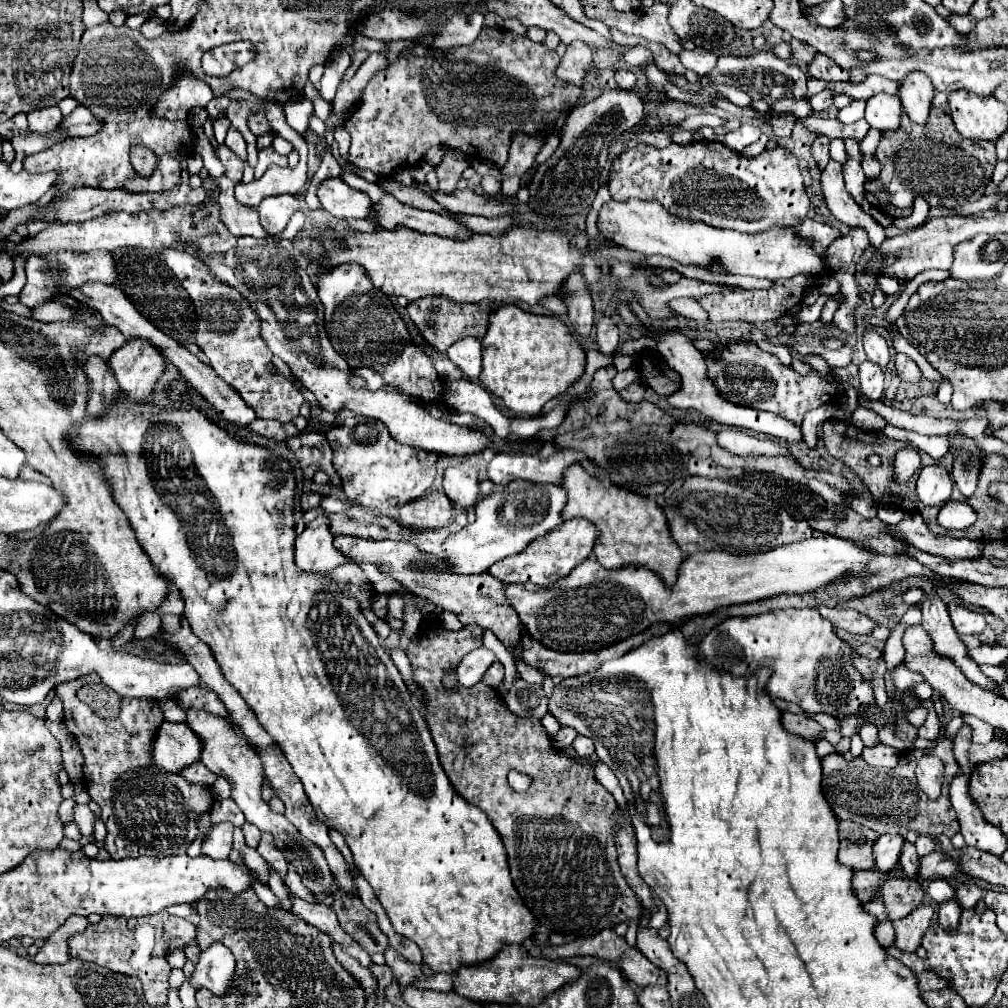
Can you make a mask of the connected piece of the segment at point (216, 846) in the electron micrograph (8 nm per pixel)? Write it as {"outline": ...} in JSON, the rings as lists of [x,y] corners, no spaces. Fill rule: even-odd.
{"outline":[[[219,823],[215,825],[207,837],[201,843],[201,851],[207,857],[213,859],[227,859],[233,843],[233,825],[231,823]]]}

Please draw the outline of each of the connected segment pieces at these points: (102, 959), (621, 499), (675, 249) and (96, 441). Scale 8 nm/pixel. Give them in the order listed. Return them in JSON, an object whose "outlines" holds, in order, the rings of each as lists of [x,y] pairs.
{"outlines":[[[[157,913],[139,919],[103,917],[97,925],[87,925],[85,931],[71,935],[67,943],[71,957],[95,963],[115,973],[137,977],[143,983],[147,1003],[161,1007],[167,1005],[169,993],[167,977],[171,973],[171,965],[167,963],[167,953],[171,949],[185,949],[187,945],[195,945],[195,933],[197,927],[191,921],[173,917],[169,913]]],[[[573,465],[565,471],[563,487],[569,497],[563,509],[563,517],[583,517],[599,527],[601,537],[595,543],[593,553],[605,569],[613,571],[631,565],[647,567],[657,573],[665,585],[673,585],[677,581],[677,573],[685,561],[685,553],[679,549],[679,545],[675,545],[665,513],[655,501],[639,493],[627,491],[611,483],[607,477],[589,477],[579,465]]],[[[627,199],[627,201],[607,201],[597,219],[597,229],[609,235],[619,247],[637,251],[641,255],[667,255],[683,265],[707,267],[711,259],[719,259],[729,273],[767,277],[771,281],[793,277],[797,273],[819,275],[823,273],[823,261],[813,253],[809,243],[795,237],[795,229],[773,227],[759,235],[745,235],[731,229],[715,229],[705,223],[693,223],[689,219],[679,219],[665,211],[657,201]]],[[[121,397],[121,399],[117,401],[117,405],[111,409],[111,413],[109,413],[107,417],[103,417],[103,419],[89,419],[89,421],[85,421],[83,425],[75,427],[73,431],[75,431],[75,437],[73,437],[73,447],[75,447],[75,449],[85,451],[85,453],[101,455],[101,459],[103,459],[103,463],[105,463],[105,475],[109,477],[109,481],[111,481],[111,485],[113,485],[115,501],[119,503],[119,507],[121,507],[123,511],[127,511],[127,519],[129,519],[129,523],[131,523],[131,527],[133,527],[133,531],[135,531],[135,535],[137,535],[141,547],[143,547],[145,553],[151,557],[153,565],[155,565],[161,573],[165,573],[165,575],[167,575],[167,577],[169,577],[169,579],[181,589],[181,595],[183,595],[183,599],[185,599],[185,617],[187,617],[187,621],[191,623],[193,633],[195,633],[199,639],[203,639],[203,641],[211,647],[211,651],[215,653],[215,659],[217,659],[217,663],[221,665],[221,671],[223,671],[223,675],[227,677],[227,681],[229,681],[229,683],[241,693],[241,697],[247,701],[247,705],[255,711],[259,723],[261,723],[261,725],[265,727],[265,731],[273,737],[273,741],[281,747],[283,755],[287,757],[287,761],[291,763],[293,771],[295,771],[297,777],[301,779],[301,783],[303,783],[303,787],[305,787],[305,793],[307,793],[307,797],[309,797],[309,801],[311,801],[311,805],[313,805],[313,809],[315,809],[319,821],[325,821],[327,827],[337,829],[337,831],[345,837],[345,843],[349,845],[349,849],[351,849],[351,853],[353,853],[353,863],[355,863],[355,867],[363,873],[363,877],[365,877],[365,879],[369,881],[369,885],[373,887],[373,891],[375,891],[379,903],[381,903],[383,909],[387,911],[387,917],[389,917],[393,929],[395,929],[399,935],[403,935],[403,937],[415,941],[415,943],[421,947],[423,963],[425,963],[431,971],[435,971],[435,973],[437,973],[437,971],[443,971],[443,973],[457,973],[459,965],[479,965],[479,961],[487,961],[489,957],[497,955],[497,951],[503,949],[503,945],[513,945],[513,943],[515,943],[515,945],[523,945],[525,939],[533,939],[533,935],[535,935],[535,927],[537,927],[537,921],[535,921],[533,913],[527,909],[527,905],[523,905],[523,899],[519,897],[519,893],[517,893],[517,889],[515,889],[515,885],[513,885],[513,881],[511,881],[511,873],[509,873],[509,865],[507,865],[507,851],[505,851],[503,839],[499,837],[499,833],[495,831],[495,827],[491,825],[491,821],[487,819],[487,815],[485,815],[481,809],[477,809],[475,805],[469,805],[469,803],[467,803],[463,797],[459,797],[459,795],[455,793],[455,789],[451,787],[451,783],[449,783],[449,779],[447,779],[447,775],[445,775],[445,771],[443,771],[443,767],[441,767],[441,763],[439,763],[439,759],[437,759],[437,749],[435,749],[433,737],[431,737],[431,733],[429,733],[429,727],[427,727],[427,721],[425,721],[425,713],[423,713],[421,709],[415,707],[413,695],[409,693],[407,685],[403,683],[403,679],[401,679],[401,675],[399,675],[395,663],[391,661],[389,653],[387,653],[385,647],[381,645],[381,641],[379,641],[375,629],[373,629],[371,623],[359,613],[359,609],[361,609],[359,603],[357,603],[355,599],[343,597],[341,589],[333,583],[333,579],[331,579],[329,575],[303,573],[303,571],[299,571],[299,569],[295,567],[295,563],[293,563],[293,549],[295,549],[295,529],[293,529],[293,495],[295,495],[295,477],[293,477],[293,473],[291,473],[291,465],[289,465],[287,461],[279,459],[279,457],[265,457],[265,459],[263,459],[259,447],[255,449],[255,447],[249,447],[249,445],[241,445],[241,443],[237,443],[237,441],[231,439],[223,429],[219,429],[209,417],[205,417],[201,411],[197,411],[197,409],[193,409],[193,407],[189,407],[189,409],[159,409],[159,407],[151,405],[151,403],[133,403],[133,401],[129,401],[127,397]]]]}

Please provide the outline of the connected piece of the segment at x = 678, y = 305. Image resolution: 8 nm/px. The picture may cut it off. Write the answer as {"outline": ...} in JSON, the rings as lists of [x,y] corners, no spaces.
{"outline":[[[687,297],[675,299],[675,301],[671,301],[671,309],[675,309],[677,315],[685,315],[689,319],[707,323],[707,313],[705,313],[705,309],[695,299],[687,299]]]}

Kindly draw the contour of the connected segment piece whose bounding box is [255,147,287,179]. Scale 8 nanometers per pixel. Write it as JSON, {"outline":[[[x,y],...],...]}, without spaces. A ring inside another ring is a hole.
{"outline":[[[271,147],[261,149],[259,151],[259,161],[257,161],[257,167],[255,167],[255,179],[259,179],[269,165],[287,165],[287,157],[281,157]]]}

